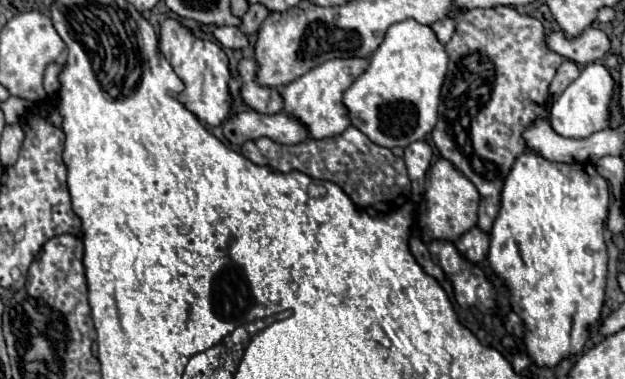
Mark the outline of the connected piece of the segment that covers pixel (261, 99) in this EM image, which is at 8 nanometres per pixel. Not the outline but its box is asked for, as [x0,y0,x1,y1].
[237,60,283,114]

